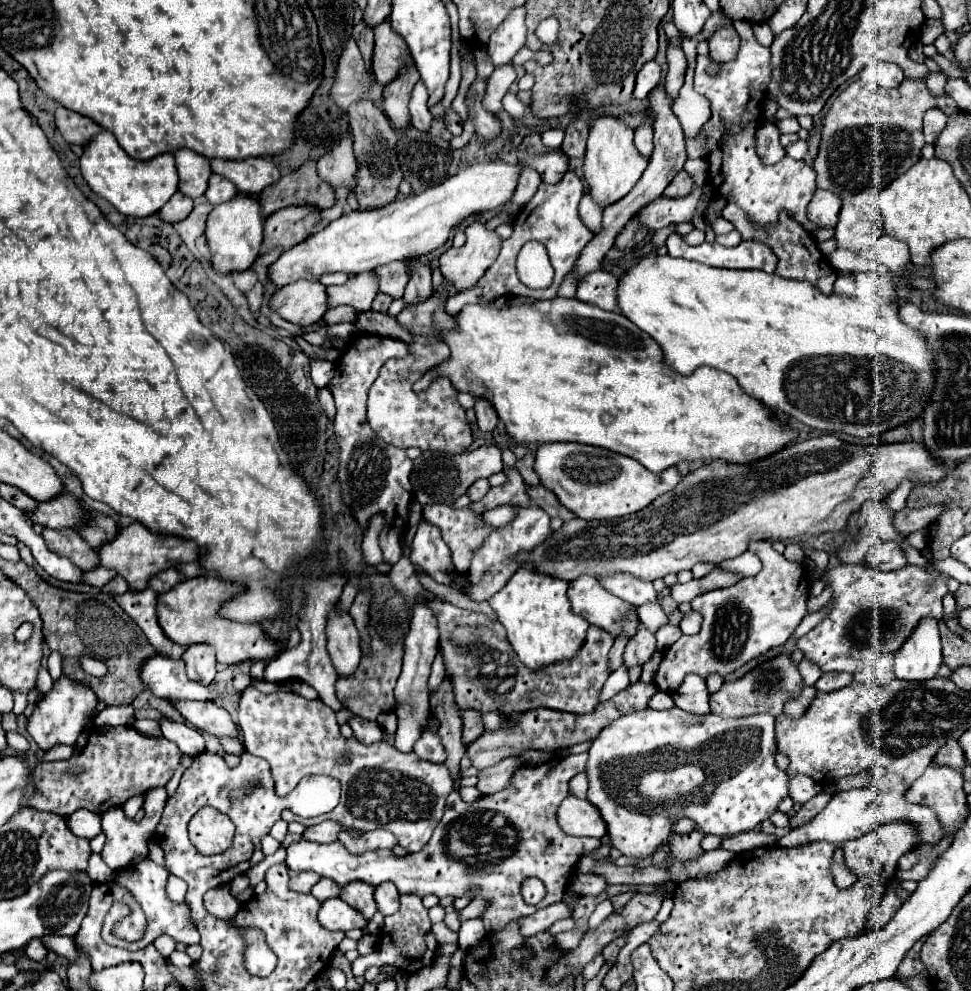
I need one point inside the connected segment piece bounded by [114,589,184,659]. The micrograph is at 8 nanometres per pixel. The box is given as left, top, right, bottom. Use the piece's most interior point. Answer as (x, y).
(140, 605)

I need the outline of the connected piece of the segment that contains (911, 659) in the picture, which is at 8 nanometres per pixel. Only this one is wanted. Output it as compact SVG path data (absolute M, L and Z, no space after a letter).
M924 617L918 621L906 643L894 653L894 671L898 679L924 681L936 677L942 665L942 643L938 621Z

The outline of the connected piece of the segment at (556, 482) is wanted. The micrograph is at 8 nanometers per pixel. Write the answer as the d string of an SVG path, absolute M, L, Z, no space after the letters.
M542 443L536 451L534 469L540 481L556 493L566 509L588 521L636 513L648 507L658 495L672 491L684 479L678 467L664 469L656 475L630 457L580 443Z

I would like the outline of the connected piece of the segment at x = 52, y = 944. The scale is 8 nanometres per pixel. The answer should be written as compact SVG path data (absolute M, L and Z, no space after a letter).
M44 935L40 941L46 945L48 951L60 955L66 961L76 961L78 959L78 949L76 949L72 937L66 937L66 935Z

